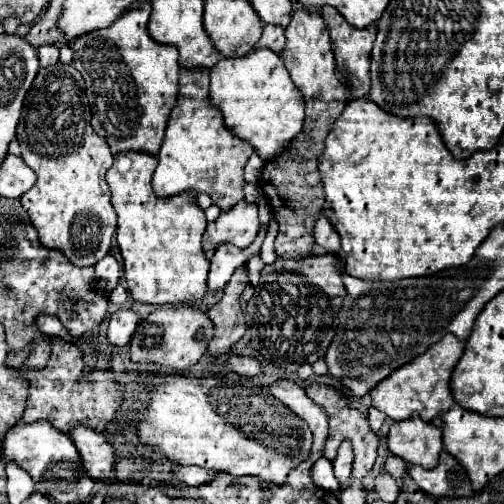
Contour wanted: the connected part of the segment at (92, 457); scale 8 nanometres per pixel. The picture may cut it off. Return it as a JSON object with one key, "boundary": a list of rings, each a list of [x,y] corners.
{"boundary":[[[78,426],[70,432],[70,438],[76,442],[88,476],[94,480],[108,480],[116,466],[116,450],[104,438],[104,434],[88,426]]]}

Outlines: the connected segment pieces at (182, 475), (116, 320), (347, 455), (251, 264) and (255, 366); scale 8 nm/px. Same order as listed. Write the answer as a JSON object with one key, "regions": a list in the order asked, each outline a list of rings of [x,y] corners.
{"regions":[[[[174,464],[172,468],[172,474],[176,478],[180,478],[184,484],[188,486],[198,486],[198,484],[204,484],[210,480],[212,472],[210,470],[204,470],[204,468],[198,468],[198,466],[180,466],[180,464]]],[[[116,310],[108,324],[108,340],[114,346],[124,346],[130,342],[136,326],[140,322],[140,316],[134,310]]],[[[342,442],[340,450],[338,450],[338,456],[336,456],[336,460],[334,460],[334,474],[336,474],[336,478],[338,478],[338,482],[340,482],[342,486],[344,486],[344,484],[348,482],[348,478],[350,478],[352,458],[354,458],[354,454],[352,454],[350,442]]],[[[256,256],[256,258],[250,258],[246,262],[246,268],[248,268],[248,274],[250,274],[252,286],[256,286],[258,284],[258,278],[260,278],[260,270],[264,268],[264,262],[260,260],[260,256]]],[[[230,356],[228,366],[230,366],[228,370],[236,372],[236,374],[244,374],[244,376],[260,374],[264,370],[264,366],[260,364],[260,360],[254,358],[254,356]]]]}

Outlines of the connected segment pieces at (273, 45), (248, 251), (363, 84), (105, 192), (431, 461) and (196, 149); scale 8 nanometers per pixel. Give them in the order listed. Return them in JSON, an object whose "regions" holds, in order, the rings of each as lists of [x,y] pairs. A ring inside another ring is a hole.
{"regions":[[[[266,24],[264,26],[264,34],[262,38],[258,40],[258,46],[260,48],[270,48],[274,52],[282,52],[284,46],[286,46],[286,36],[284,36],[284,28],[276,26],[276,24]]],[[[267,226],[260,227],[257,238],[250,247],[245,249],[236,248],[232,244],[220,244],[210,260],[210,272],[208,272],[208,288],[222,290],[224,284],[230,280],[228,274],[234,272],[240,264],[245,264],[248,258],[260,254],[262,243],[268,232]],[[240,258],[240,264],[238,264]]],[[[324,6],[320,12],[326,20],[326,26],[330,30],[330,40],[332,40],[332,50],[338,68],[348,76],[350,86],[352,86],[352,98],[364,98],[370,90],[370,52],[376,40],[376,24],[370,24],[366,28],[356,28],[344,20],[344,16],[332,6]]],[[[56,62],[54,66],[46,66],[46,68],[40,68],[28,94],[26,94],[26,100],[24,100],[24,110],[22,110],[22,116],[20,116],[20,126],[16,130],[16,138],[20,142],[20,148],[22,148],[22,160],[36,172],[38,180],[36,184],[32,186],[32,190],[28,190],[24,196],[20,196],[20,202],[22,206],[26,208],[32,224],[36,226],[38,234],[40,234],[40,242],[44,246],[52,246],[52,248],[58,248],[62,250],[68,260],[76,266],[92,266],[96,264],[100,258],[104,258],[110,250],[110,242],[112,242],[112,236],[114,236],[114,230],[116,230],[116,212],[110,204],[110,190],[108,190],[108,182],[106,182],[106,170],[114,163],[112,152],[110,152],[110,146],[108,142],[104,142],[104,138],[100,138],[92,126],[88,126],[88,118],[92,118],[92,112],[88,110],[88,102],[84,102],[84,80],[80,78],[80,74],[76,72],[76,68],[72,64],[64,64],[64,62]]],[[[420,418],[394,422],[388,432],[388,450],[408,464],[434,468],[442,452],[442,430]]],[[[180,68],[180,92],[176,106],[170,114],[166,136],[158,152],[158,168],[152,176],[154,192],[162,198],[174,196],[186,190],[204,192],[222,210],[232,208],[244,198],[244,164],[254,152],[248,142],[236,138],[232,130],[224,126],[224,116],[218,106],[210,102],[210,70],[184,70]]]]}

